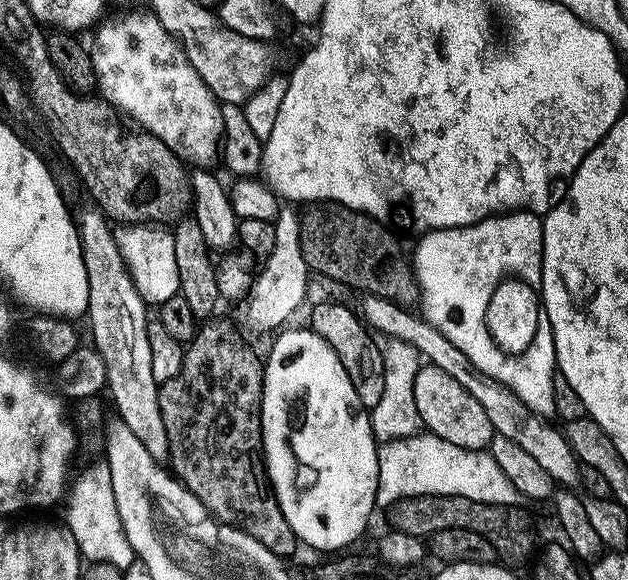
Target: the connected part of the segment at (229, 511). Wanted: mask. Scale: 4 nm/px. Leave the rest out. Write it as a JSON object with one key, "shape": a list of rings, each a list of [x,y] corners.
{"shape":[[[216,319],[202,322],[198,326],[193,342],[185,347],[179,373],[171,377],[171,381],[160,384],[159,409],[162,410],[169,442],[167,456],[173,462],[171,471],[202,499],[218,520],[226,524],[246,523],[253,530],[252,534],[260,537],[274,555],[293,555],[299,548],[298,537],[291,525],[287,525],[287,517],[283,517],[277,496],[269,485],[269,476],[265,473],[261,446],[261,390],[265,372],[263,359],[260,354],[257,356],[251,348],[241,344],[241,339],[231,324]]]}

